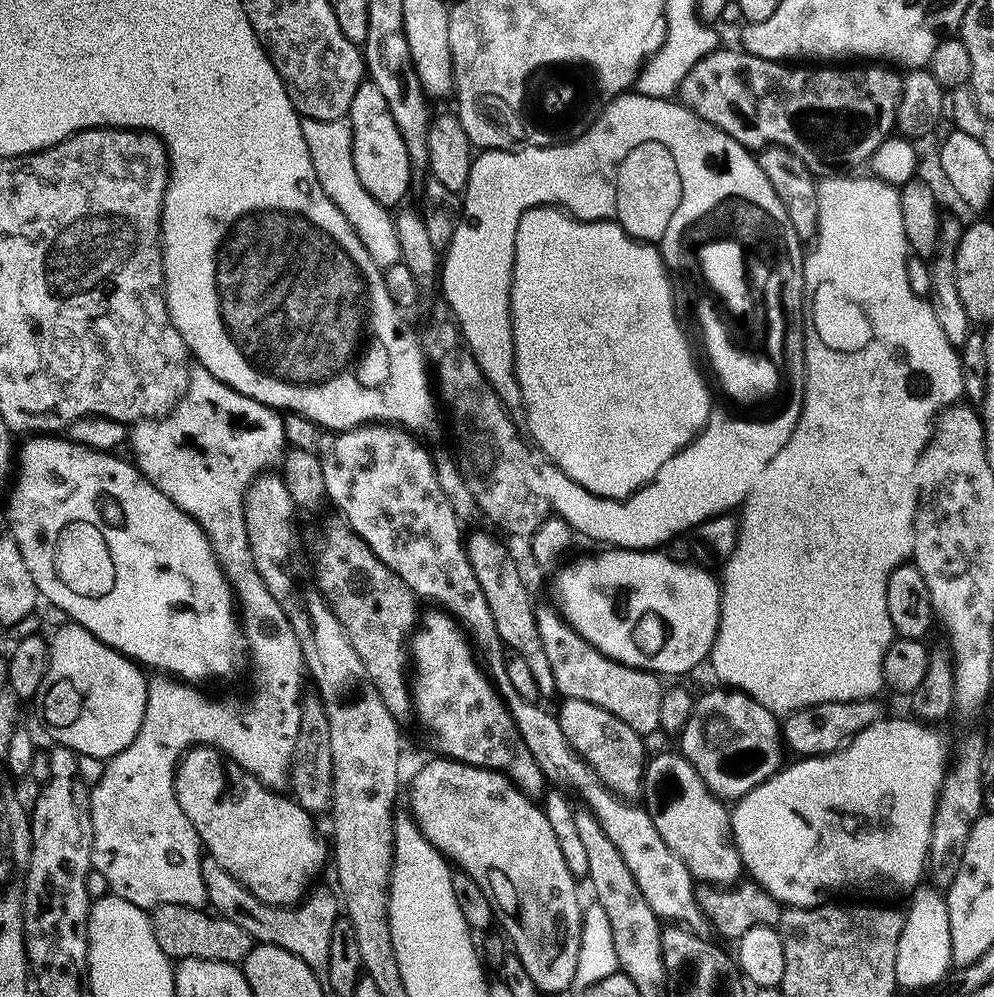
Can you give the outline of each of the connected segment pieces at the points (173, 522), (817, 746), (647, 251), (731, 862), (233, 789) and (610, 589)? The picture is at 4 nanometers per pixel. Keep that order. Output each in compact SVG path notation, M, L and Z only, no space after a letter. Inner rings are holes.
M40 434L29 439L24 449L18 452L18 475L11 489L12 501L8 504L8 520L12 523L11 535L18 542L26 564L30 566L30 574L34 574L34 582L38 586L41 597L49 600L60 612L68 615L67 619L73 624L80 624L94 638L98 638L106 646L118 650L123 656L135 660L145 669L157 668L157 673L179 678L193 686L204 686L207 680L228 680L246 668L246 641L241 617L238 615L238 601L232 590L232 583L224 573L224 567L216 556L212 542L204 529L192 517L163 496L149 482L147 476L140 471L135 463L120 460L115 454L109 454L95 447L84 447L69 438L59 440L52 434Z
M879 699L855 700L854 702L830 702L803 708L791 713L783 721L782 739L787 751L796 758L811 758L813 756L829 756L835 752L846 750L866 730L885 719L886 712Z
M543 207L539 211L531 210L522 214L516 221L516 267L514 269L514 279L512 281L512 333L514 334L514 346L516 347L516 367L514 375L520 379L520 388L524 391L524 408L528 411L528 420L532 423L532 432L536 435L535 447L545 452L558 467L565 473L567 479L572 480L578 486L582 486L590 494L601 496L603 500L620 500L630 494L638 494L638 490L642 486L648 485L649 477L654 473L654 466L664 465L670 460L672 452L676 452L682 444L686 444L692 434L708 420L710 412L712 412L712 404L720 404L720 396L722 390L718 390L718 368L714 368L714 356L712 356L712 346L708 340L708 332L706 332L706 324L704 324L704 312L702 312L702 301L694 300L694 290L700 286L698 278L664 278L660 262L656 258L656 238L648 240L640 236L640 248L632 246L630 242L624 240L622 228L615 225L608 228L608 222L580 222L580 218L572 216L570 210L557 207Z
M664 752L653 760L651 757L646 764L644 786L647 795L656 796L660 803L652 821L658 834L662 834L662 842L688 867L692 879L700 884L715 884L717 888L741 883L746 869L736 849L731 811L725 801L708 789L692 763L683 754L675 756L672 752Z
M193 748L185 755L176 777L176 794L184 813L200 835L207 855L263 904L271 904L273 908L299 905L309 895L312 879L319 874L320 867L327 860L329 863L330 848L324 845L312 821L315 820L313 813L306 811L295 799L287 800L280 796L284 794L268 788L216 748Z
M627 548L600 550L597 556L567 564L555 573L558 611L578 635L602 654L631 668L655 672L661 678L684 676L711 657L720 629L722 584L709 569L695 563L679 564L660 550Z

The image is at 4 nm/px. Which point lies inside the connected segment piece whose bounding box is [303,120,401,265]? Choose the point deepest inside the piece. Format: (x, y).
(330, 143)

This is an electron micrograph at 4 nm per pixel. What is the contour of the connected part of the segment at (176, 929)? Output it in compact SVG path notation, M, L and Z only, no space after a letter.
M167 904L155 909L151 913L151 918L154 938L158 938L158 946L162 946L168 959L173 962L209 960L210 962L243 965L254 947L252 936L246 934L246 930L242 930L242 926L234 926L234 922L198 908Z

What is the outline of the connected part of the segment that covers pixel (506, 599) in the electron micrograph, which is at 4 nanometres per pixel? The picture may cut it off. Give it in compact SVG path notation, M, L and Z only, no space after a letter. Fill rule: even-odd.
M476 532L466 540L470 566L474 566L474 578L478 578L478 586L482 586L482 594L486 594L486 602L490 606L490 614L494 614L494 626L498 626L500 640L509 653L526 658L526 666L534 673L534 682L538 682L541 697L557 695L554 682L554 670L550 666L550 658L546 658L546 650L542 646L542 638L536 621L537 605L532 604L532 596L524 585L524 576L516 565L508 548L496 536L488 532Z

